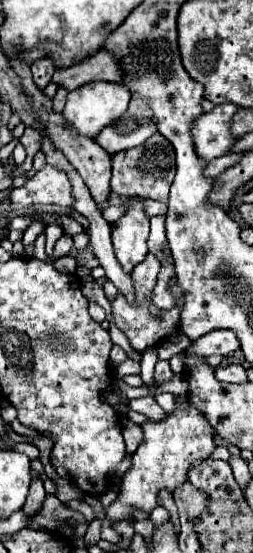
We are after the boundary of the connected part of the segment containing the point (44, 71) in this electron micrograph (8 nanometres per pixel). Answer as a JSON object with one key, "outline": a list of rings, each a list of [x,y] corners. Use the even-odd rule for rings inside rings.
{"outline":[[[42,56],[38,58],[34,64],[32,64],[32,76],[34,76],[34,82],[38,88],[44,88],[50,80],[52,80],[52,74],[54,74],[56,66],[54,66],[54,60],[50,56]]]}

